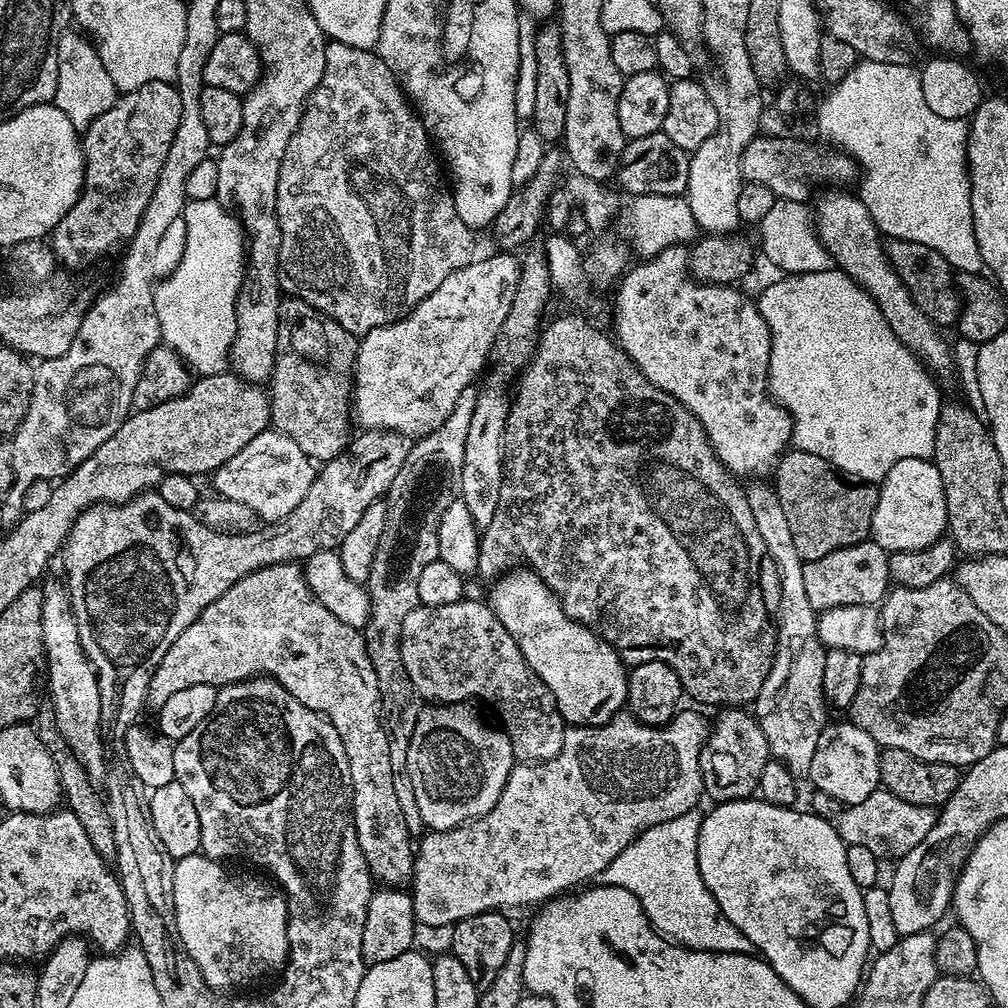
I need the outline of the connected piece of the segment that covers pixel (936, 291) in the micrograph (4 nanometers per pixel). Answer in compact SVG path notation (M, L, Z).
M889 239L884 245L884 252L898 278L908 288L912 300L922 309L933 324L941 329L955 325L960 319L962 297L958 287L954 269L938 254L938 250L930 250L930 246L922 246L922 242L910 242L909 240Z

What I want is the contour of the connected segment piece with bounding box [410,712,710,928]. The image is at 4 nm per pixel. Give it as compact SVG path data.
M688 712L685 716L683 714L677 715L672 723L663 726L639 722L631 722L632 724L616 723L569 727L564 733L564 745L557 756L539 762L520 762L513 767L498 802L485 816L479 816L476 820L469 820L468 823L461 824L459 828L451 828L445 832L429 831L428 837L421 844L419 841L410 881L412 909L416 915L417 925L424 927L425 924L428 928L444 928L447 924L448 927L455 926L460 920L470 918L474 914L520 908L523 904L543 905L545 902L575 889L577 887L575 884L579 880L588 880L584 882L595 881L600 873L606 870L606 866L614 858L618 858L618 854L622 854L624 850L635 844L638 837L647 832L648 829L678 819L697 807L696 803L699 802L700 796L705 795L704 771L700 769L700 754L710 732L709 725L708 727L704 725L703 718Z

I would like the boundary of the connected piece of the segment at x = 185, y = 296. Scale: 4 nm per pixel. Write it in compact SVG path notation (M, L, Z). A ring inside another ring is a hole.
M219 199L188 200L184 205L186 246L182 262L165 280L156 286L154 310L158 314L161 341L181 356L193 373L213 376L225 371L230 364L230 353L236 333L236 299L246 267L246 237L242 225L231 211L220 205Z

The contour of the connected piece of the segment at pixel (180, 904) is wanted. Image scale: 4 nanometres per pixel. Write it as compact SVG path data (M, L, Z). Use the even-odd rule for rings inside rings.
M193 854L179 857L174 870L174 910L178 934L190 958L194 958L198 970L202 970L202 978L206 978L208 985L217 990L252 984L289 963L287 896L263 875L243 876L228 868L231 867L227 863L211 860L203 854Z

